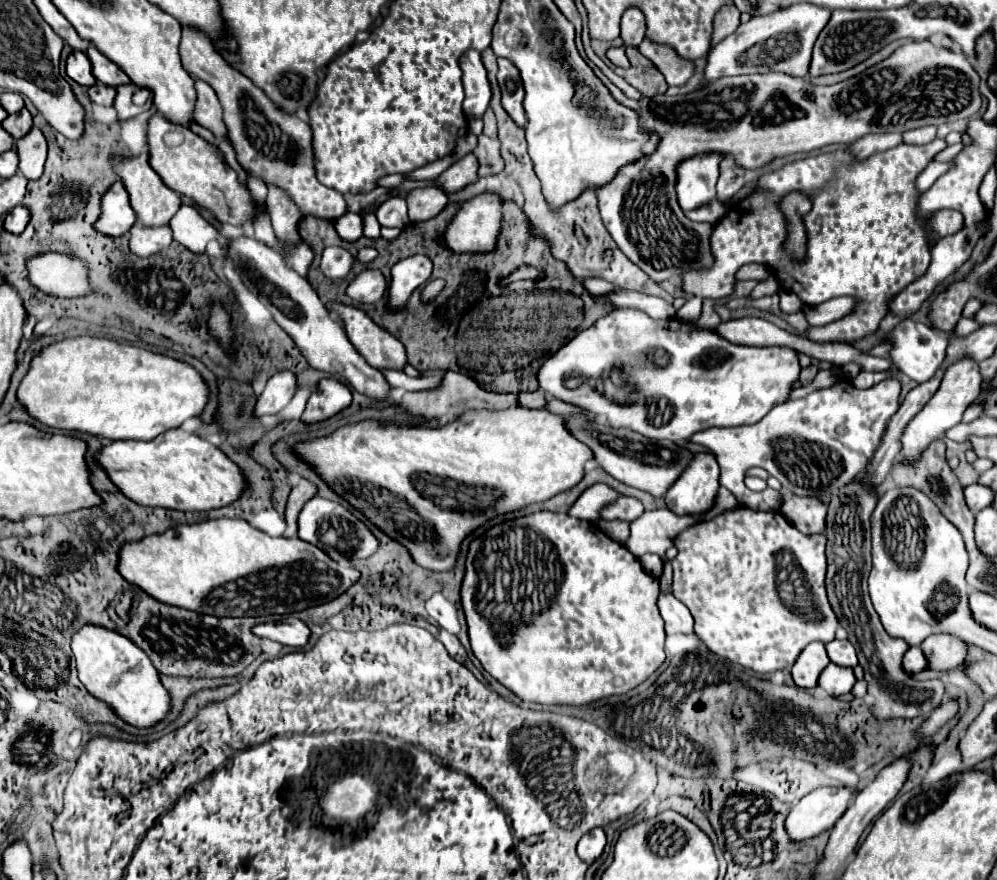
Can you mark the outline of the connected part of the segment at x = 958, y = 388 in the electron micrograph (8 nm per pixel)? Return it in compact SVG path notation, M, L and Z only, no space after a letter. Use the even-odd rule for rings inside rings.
M963 356L955 362L951 362L951 366L947 368L939 390L935 392L935 396L925 404L925 408L907 424L903 436L901 436L901 460L903 462L915 462L919 458L919 454L925 450L925 446L937 438L943 438L943 432L955 424L959 424L965 408L979 396L981 392L981 372L979 372L979 362L973 360L971 356Z

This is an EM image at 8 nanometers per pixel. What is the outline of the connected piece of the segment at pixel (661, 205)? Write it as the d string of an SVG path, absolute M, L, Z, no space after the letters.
M911 42L911 44L905 44L901 48L897 48L887 60L867 68L865 72L857 74L857 76L851 76L849 80L843 80L843 82L837 82L837 84L831 84L831 86L815 86L811 84L807 78L795 78L795 76L789 76L789 74L781 74L781 72L769 72L769 74L751 74L751 76L725 76L725 78L719 78L715 82L709 82L705 86L701 86L699 90L695 92L689 92L689 94L679 94L679 96L667 96L667 94L661 94L661 96L653 96L653 98L641 98L641 100L629 100L615 84L611 84L605 74L591 62L589 66L593 66L597 78L609 88L611 96L619 102L619 104L625 104L633 110L639 112L639 120L641 120L641 128L649 128L649 132L657 134L659 136L659 144L655 148L655 152L651 156L643 156L641 160L635 160L633 164L625 164L625 168L621 168L621 172L617 172L617 176L605 184L605 188L593 188L595 194L597 194L597 200L599 200L599 210L601 210L601 218L603 218L603 224L605 228L609 230L611 238L615 240L615 244L619 246L619 250L635 264L639 266L647 276L651 276L655 282L663 282L671 276L681 276L689 270L705 270L705 268L711 268L713 266L713 254L711 254L711 244L709 244L709 236L713 232L713 224L707 224L707 222L693 222L689 220L681 206L677 204L677 194L675 194L675 182L677 182L677 164L681 164L681 160L687 160L689 156L697 156L701 152L721 152L723 156L733 156L737 160L737 164L741 164L743 168L763 168L765 164L769 164L771 160L775 158L781 158L781 156L789 156L789 154L799 154L799 152L813 152L813 150L819 150L823 146L829 146L829 144L851 144L855 140L859 140L861 136L869 134L869 132L907 132L907 130L915 130L915 128L921 128L921 126L941 126L943 122L955 122L955 120L961 120L961 118L969 118L973 116L979 106L981 106L981 94L979 94L979 74L975 72L975 68L971 66L971 62L967 60L967 56L963 52L951 52L951 50L945 50L945 48L935 48L931 42Z

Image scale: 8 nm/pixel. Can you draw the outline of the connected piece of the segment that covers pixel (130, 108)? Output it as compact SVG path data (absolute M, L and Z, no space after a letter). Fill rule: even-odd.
M127 84L127 86L119 86L119 88L117 88L117 96L115 96L113 106L115 106L115 110L117 110L117 118L119 118L119 120L133 118L133 116L145 112L145 110L151 106L151 100L147 100L143 106L135 106L135 104L131 102L131 96L135 94L135 90L137 90L135 84Z

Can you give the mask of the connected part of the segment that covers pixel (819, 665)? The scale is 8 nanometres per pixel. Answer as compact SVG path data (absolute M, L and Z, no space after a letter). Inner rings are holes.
M813 642L809 644L797 658L793 666L793 680L801 688L815 688L821 670L829 664L829 656L825 652L825 644Z

